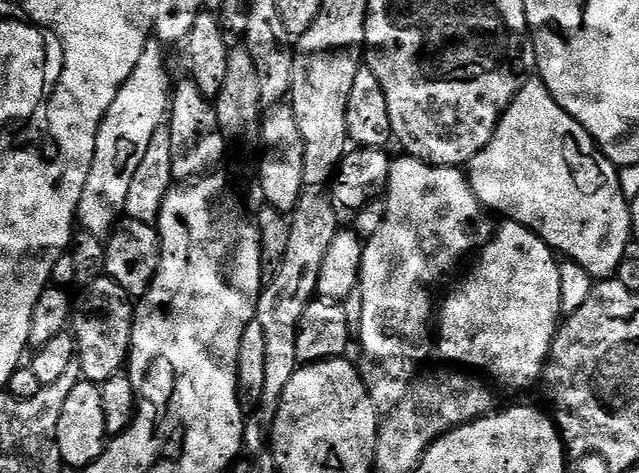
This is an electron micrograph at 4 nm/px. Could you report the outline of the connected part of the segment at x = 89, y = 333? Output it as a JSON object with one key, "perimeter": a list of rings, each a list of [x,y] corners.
{"perimeter":[[[107,275],[87,285],[84,294],[86,297],[83,298],[82,304],[80,300],[80,311],[72,320],[72,335],[77,341],[76,360],[79,365],[88,363],[90,347],[94,344],[94,373],[89,373],[88,379],[92,384],[101,385],[103,381],[119,375],[127,367],[136,308],[124,286],[120,286]]]}

